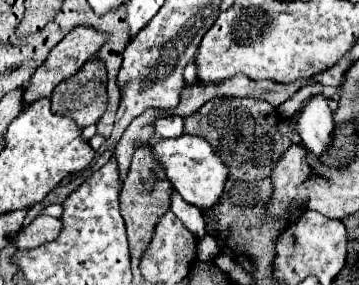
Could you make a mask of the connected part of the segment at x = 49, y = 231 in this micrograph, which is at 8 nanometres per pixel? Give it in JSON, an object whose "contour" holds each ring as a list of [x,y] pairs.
{"contour":[[[42,214],[26,230],[18,232],[18,248],[30,250],[34,246],[42,246],[50,240],[56,240],[60,230],[62,230],[62,220]]]}

